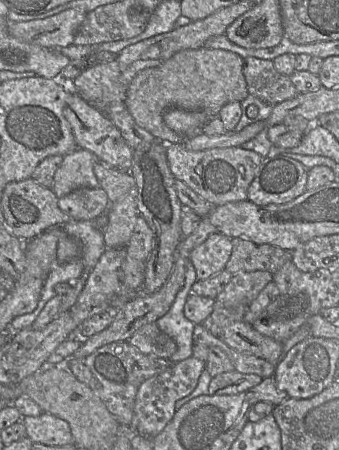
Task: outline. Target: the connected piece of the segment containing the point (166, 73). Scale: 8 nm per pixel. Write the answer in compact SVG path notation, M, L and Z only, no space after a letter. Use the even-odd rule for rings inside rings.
M189 49L174 54L157 67L140 71L126 91L125 106L135 123L163 144L183 143L186 139L168 128L163 113L170 108L205 113L216 117L229 102L241 102L248 96L242 72L243 59L222 49Z

